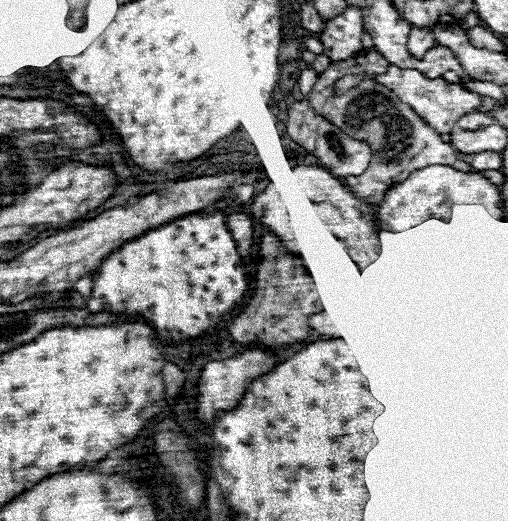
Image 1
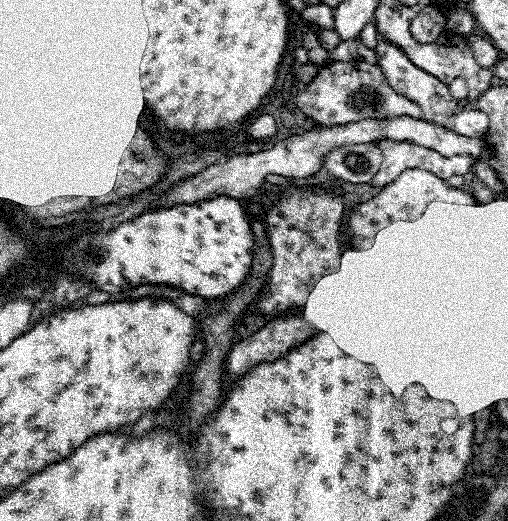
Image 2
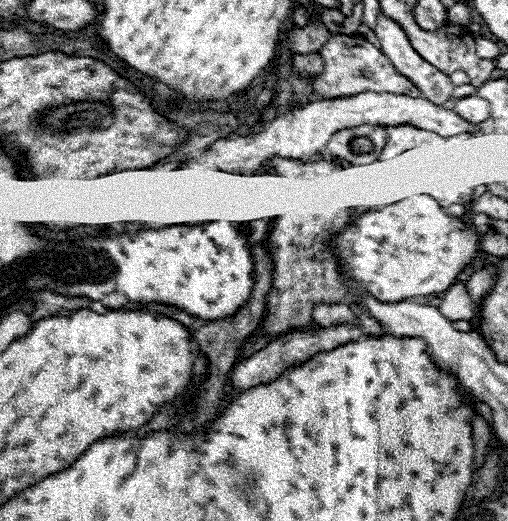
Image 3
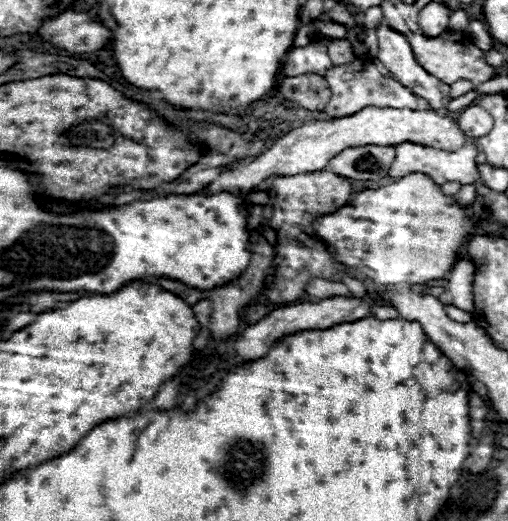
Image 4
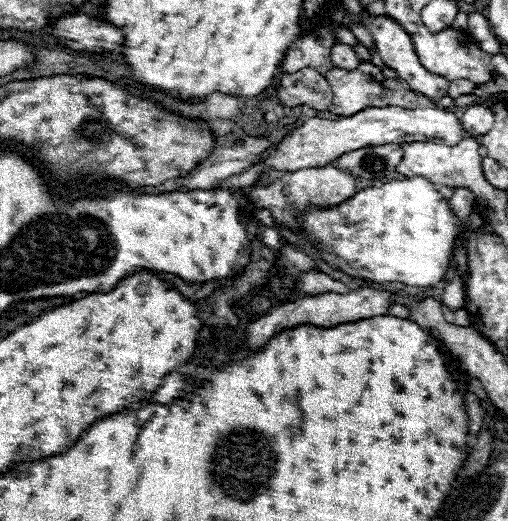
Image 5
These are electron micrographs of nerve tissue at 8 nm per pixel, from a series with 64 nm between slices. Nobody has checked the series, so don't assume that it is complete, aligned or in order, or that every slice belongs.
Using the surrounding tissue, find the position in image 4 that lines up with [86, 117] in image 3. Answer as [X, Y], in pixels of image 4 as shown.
[87, 140]

